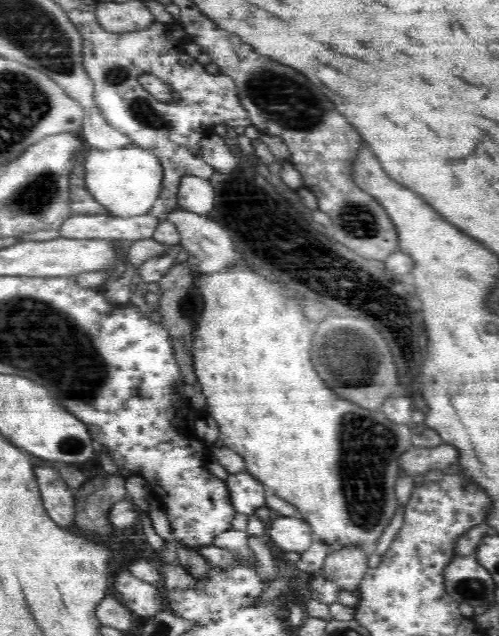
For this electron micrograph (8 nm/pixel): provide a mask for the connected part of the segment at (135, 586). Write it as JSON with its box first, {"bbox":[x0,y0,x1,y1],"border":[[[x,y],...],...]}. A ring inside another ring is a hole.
{"bbox":[113,570,165,619],"border":[[[121,570],[113,578],[113,590],[119,592],[120,602],[139,617],[153,619],[165,610],[165,596],[155,585],[135,578],[129,570]]]}

